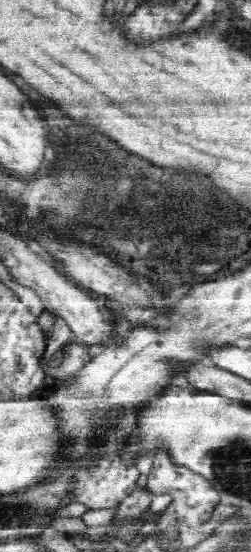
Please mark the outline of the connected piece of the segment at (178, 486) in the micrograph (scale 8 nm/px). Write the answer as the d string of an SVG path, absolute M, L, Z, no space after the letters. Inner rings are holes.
M157 451L154 455L150 483L152 484L150 490L154 494L168 494L174 499L159 518L176 518L176 520L182 520L188 526L194 527L194 524L201 525L204 522L208 522L212 518L212 514L214 514L214 508L221 504L220 495L212 487L209 480L206 480L200 474L196 474L196 472L186 466L176 464L166 451Z

